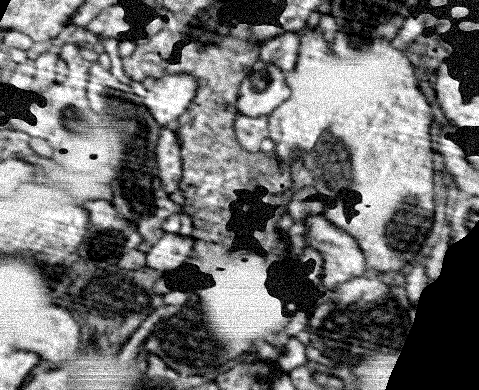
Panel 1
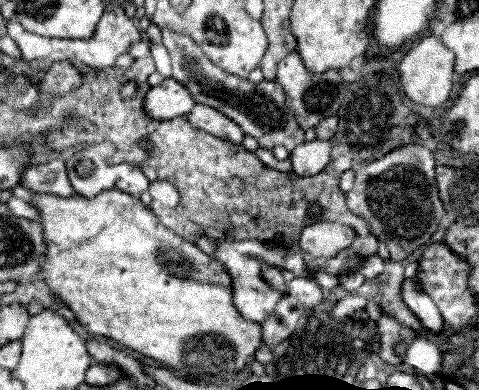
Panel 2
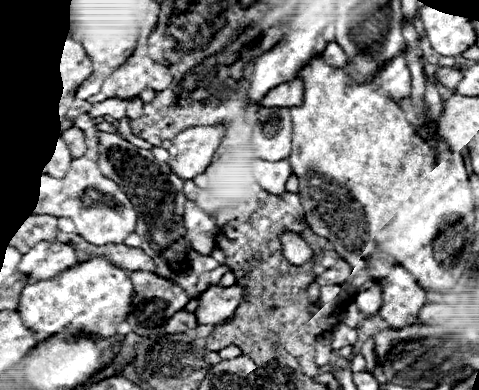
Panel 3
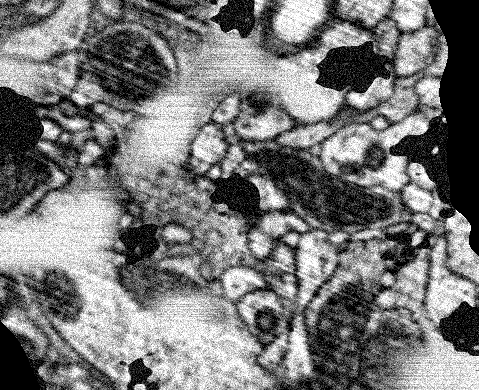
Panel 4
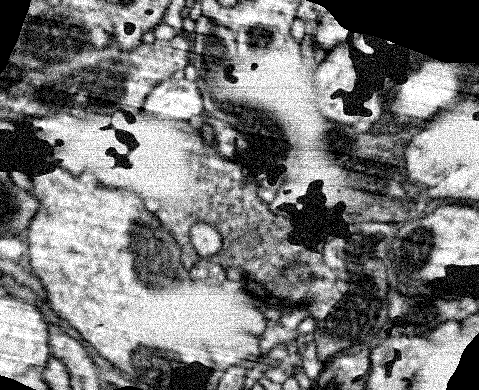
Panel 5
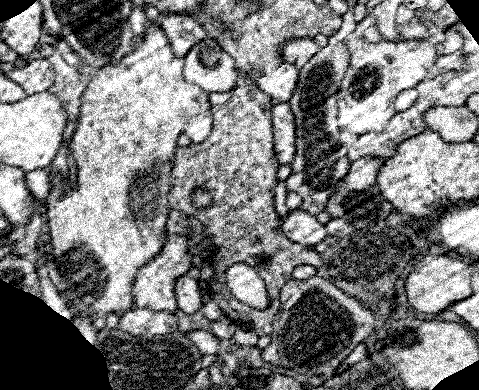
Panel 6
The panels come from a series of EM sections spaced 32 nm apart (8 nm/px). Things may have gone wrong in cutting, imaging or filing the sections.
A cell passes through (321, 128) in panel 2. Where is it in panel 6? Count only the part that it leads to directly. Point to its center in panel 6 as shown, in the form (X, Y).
(334, 226)

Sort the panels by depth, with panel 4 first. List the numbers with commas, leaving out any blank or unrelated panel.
4, 3, 5, 1, 6, 2

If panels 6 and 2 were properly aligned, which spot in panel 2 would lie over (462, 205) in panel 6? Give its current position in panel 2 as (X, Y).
(373, 12)

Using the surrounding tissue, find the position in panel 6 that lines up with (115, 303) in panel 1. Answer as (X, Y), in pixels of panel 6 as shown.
(361, 266)

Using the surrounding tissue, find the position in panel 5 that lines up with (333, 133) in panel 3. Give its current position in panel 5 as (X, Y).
(86, 216)

